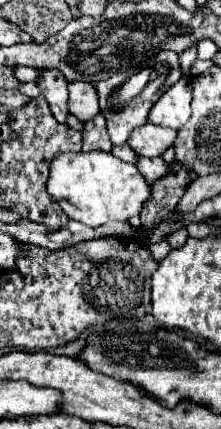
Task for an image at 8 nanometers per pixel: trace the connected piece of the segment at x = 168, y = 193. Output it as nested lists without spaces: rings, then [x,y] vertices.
[[[178,160],[168,164],[168,174],[156,182],[150,184],[152,196],[150,202],[144,204],[140,218],[146,220],[146,228],[154,226],[154,222],[162,220],[170,210],[174,210],[186,190],[186,186],[196,180],[196,174],[192,168],[182,166]]]

